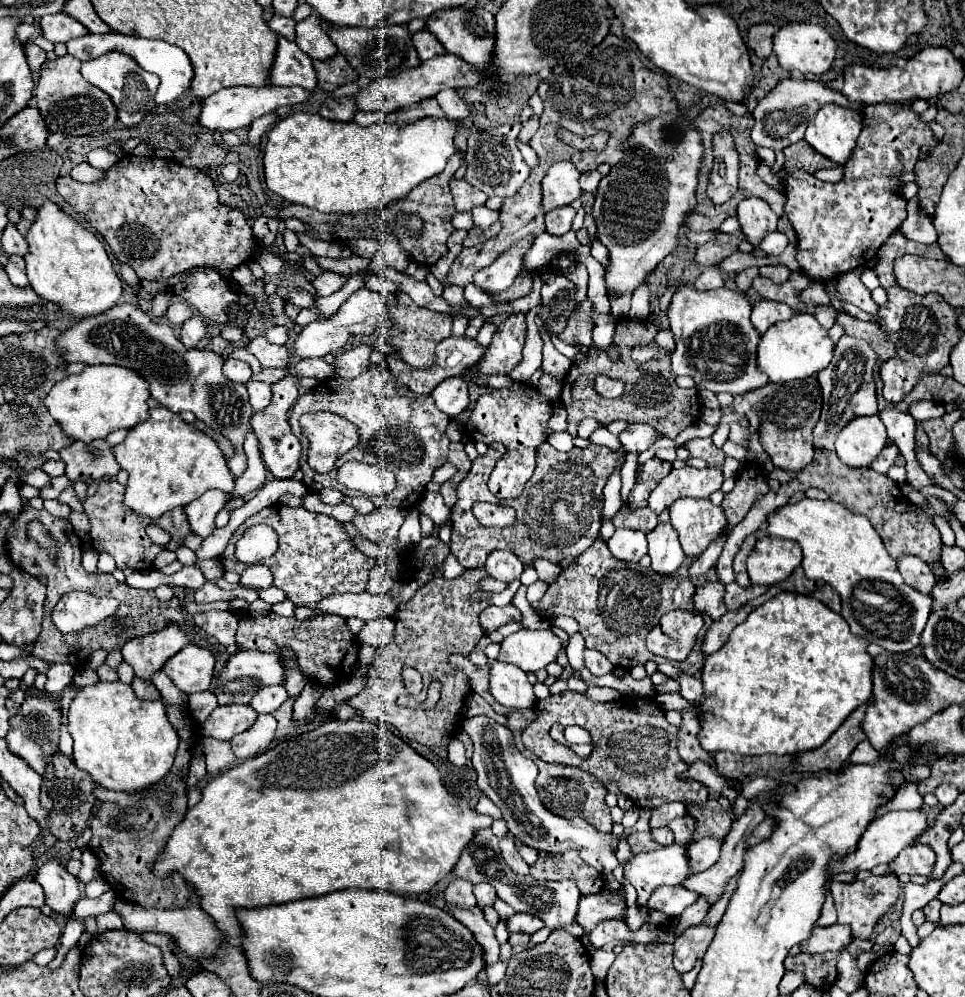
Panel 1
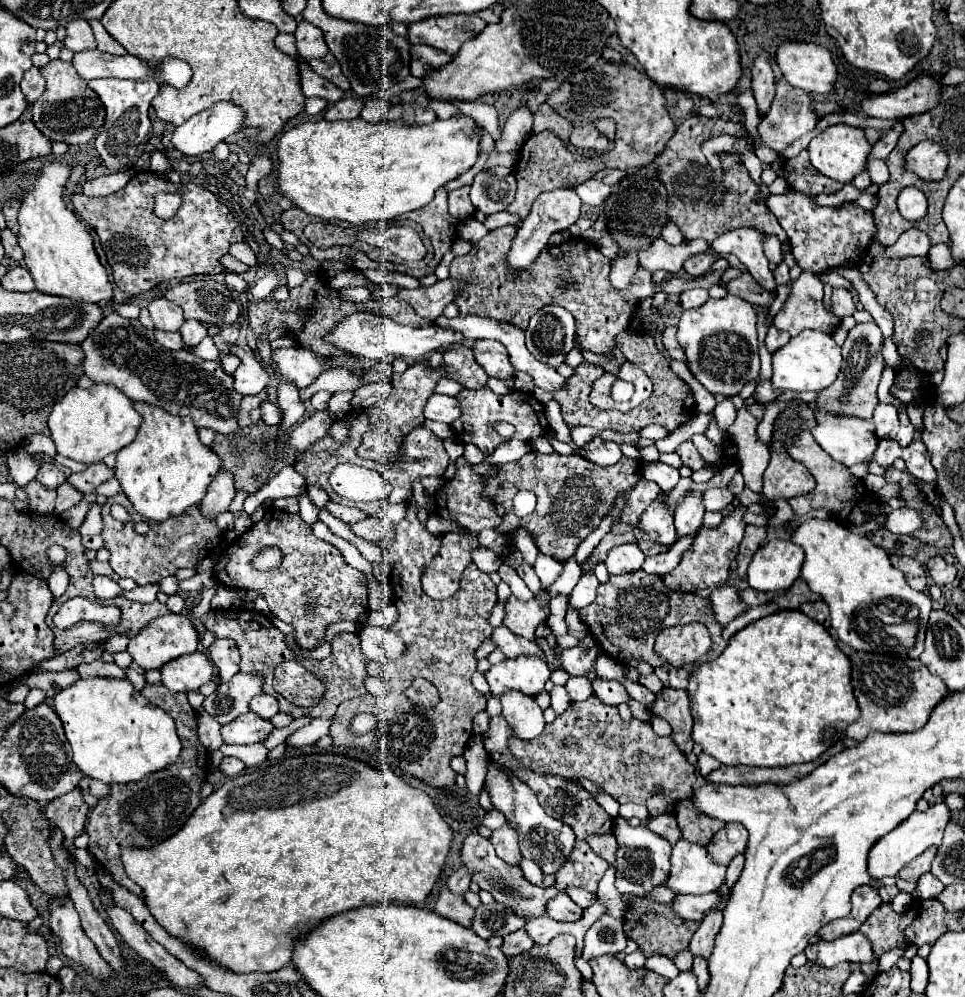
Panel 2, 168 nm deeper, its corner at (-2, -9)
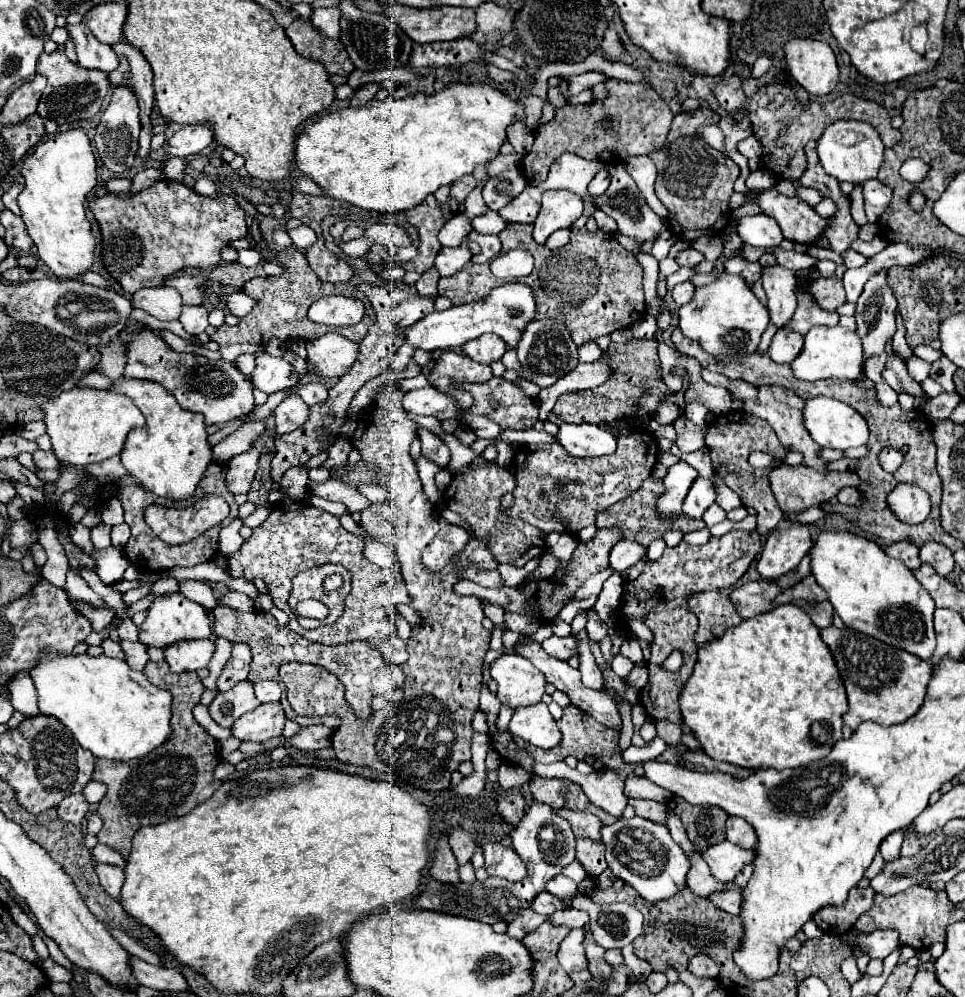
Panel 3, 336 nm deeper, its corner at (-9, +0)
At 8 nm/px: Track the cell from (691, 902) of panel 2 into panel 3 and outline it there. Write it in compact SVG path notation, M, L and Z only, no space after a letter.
M726 891L726 893L714 893L710 897L716 907L720 907L726 913L740 915L740 905L742 905L742 891Z

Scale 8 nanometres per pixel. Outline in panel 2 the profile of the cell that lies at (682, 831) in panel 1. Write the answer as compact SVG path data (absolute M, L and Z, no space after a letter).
M663 814L663 816L649 816L649 820L647 820L647 828L653 830L655 834L663 836L663 838L669 840L671 844L675 844L677 840L681 840L679 824L677 824L675 818L669 816L669 814Z

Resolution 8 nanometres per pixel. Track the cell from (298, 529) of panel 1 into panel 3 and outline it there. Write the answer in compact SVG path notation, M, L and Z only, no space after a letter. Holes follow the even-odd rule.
M302 503L276 505L268 515L268 519L254 529L252 537L244 541L242 549L228 557L228 573L232 577L246 577L250 581L256 577L262 579L268 587L272 603L290 617L288 627L310 641L316 641L322 645L366 641L370 643L372 649L378 649L378 645L386 641L390 633L396 633L392 611L382 605L382 583L388 583L384 571L364 557L364 541L348 533L340 525L338 517L322 509L302 505ZM322 563L344 565L352 573L352 591L346 597L344 615L334 625L320 627L320 629L304 629L300 627L296 615L290 611L286 601L292 589L294 575Z

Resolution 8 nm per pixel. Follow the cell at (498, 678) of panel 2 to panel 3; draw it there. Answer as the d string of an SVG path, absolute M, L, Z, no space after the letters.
M502 655L490 665L490 675L498 685L496 697L512 709L534 705L544 695L546 679L522 655Z

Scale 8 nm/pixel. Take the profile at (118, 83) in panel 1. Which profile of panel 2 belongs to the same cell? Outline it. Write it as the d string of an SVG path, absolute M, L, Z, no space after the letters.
M99 78L91 80L89 88L97 92L101 98L107 116L101 134L95 140L95 148L103 160L103 164L111 170L123 170L133 166L139 160L139 148L147 138L151 120L149 120L149 108L153 98L159 92L159 84L153 78L147 78L145 82L141 80L119 80L119 78Z

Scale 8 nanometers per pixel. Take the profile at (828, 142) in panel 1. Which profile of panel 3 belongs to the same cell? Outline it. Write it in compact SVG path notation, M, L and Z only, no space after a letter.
M836 121L834 125L826 127L816 151L828 175L854 185L864 183L868 179L876 179L884 161L884 143L878 131L872 125L866 125L864 121Z

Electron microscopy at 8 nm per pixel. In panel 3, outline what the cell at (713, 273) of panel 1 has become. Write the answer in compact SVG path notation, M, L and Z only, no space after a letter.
M688 281L678 283L678 285L674 287L674 291L672 291L672 299L674 299L674 303L676 303L678 307L680 307L680 305L686 305L686 303L692 299L692 295L694 295L694 285L688 283Z

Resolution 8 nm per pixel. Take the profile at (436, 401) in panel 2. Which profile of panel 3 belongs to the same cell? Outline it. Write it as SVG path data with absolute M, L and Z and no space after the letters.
M432 387L408 391L402 403L406 411L418 413L418 415L432 415L436 419L450 419L450 417L456 417L458 413L454 399Z

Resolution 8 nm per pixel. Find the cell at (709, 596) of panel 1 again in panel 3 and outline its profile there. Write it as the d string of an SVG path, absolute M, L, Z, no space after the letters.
M750 581L730 593L730 599L736 607L736 611L748 619L756 617L758 613L766 613L772 609L772 601L782 589L774 585L772 581Z

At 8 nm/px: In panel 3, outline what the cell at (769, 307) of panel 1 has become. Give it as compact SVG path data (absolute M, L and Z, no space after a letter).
M780 329L774 335L768 353L776 363L792 363L798 357L798 351L802 351L802 345L804 337L800 333L794 333L790 329Z

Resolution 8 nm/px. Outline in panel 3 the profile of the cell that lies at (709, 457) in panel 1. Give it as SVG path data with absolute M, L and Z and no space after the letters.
M680 415L674 421L674 429L676 429L676 445L682 453L692 453L704 447L704 429L698 429L698 425L692 425L692 421L686 421L684 415Z

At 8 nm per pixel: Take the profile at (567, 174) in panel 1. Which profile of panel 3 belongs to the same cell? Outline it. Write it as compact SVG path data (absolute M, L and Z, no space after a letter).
M562 189L544 191L540 213L534 221L536 239L546 241L550 233L572 227L572 223L582 215L582 207L584 201L572 191L562 191Z

